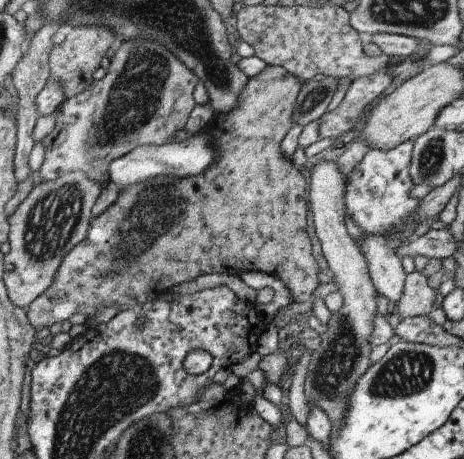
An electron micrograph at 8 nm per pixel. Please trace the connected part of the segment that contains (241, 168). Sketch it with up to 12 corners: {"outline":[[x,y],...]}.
{"outline":[[249,77],[195,176],[123,187],[27,307],[38,331],[260,271],[310,299],[299,79]]}

